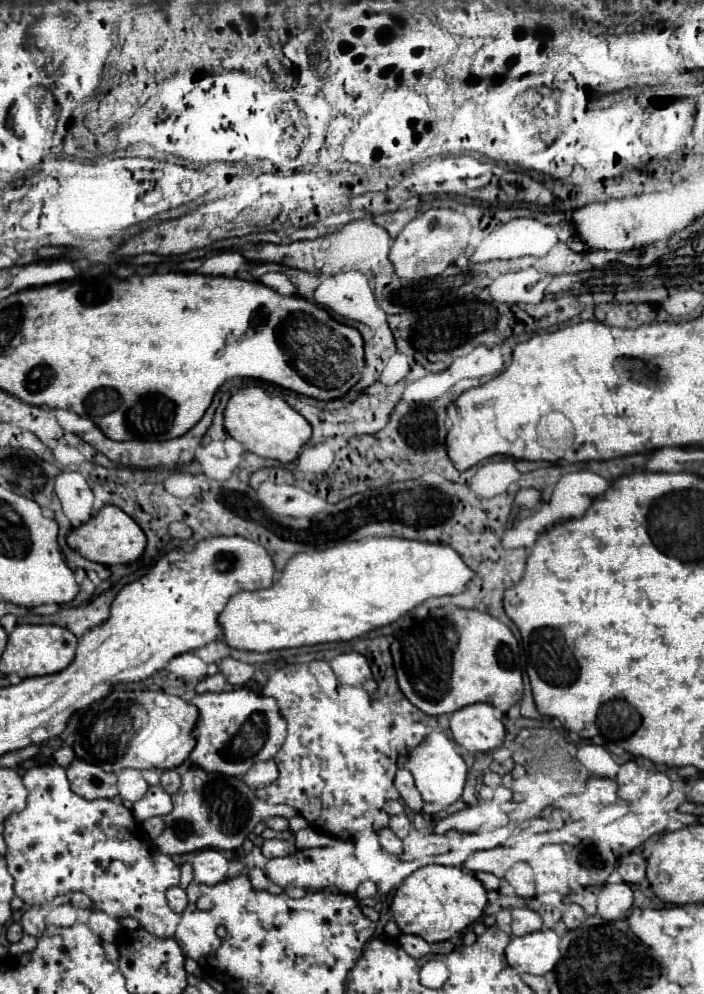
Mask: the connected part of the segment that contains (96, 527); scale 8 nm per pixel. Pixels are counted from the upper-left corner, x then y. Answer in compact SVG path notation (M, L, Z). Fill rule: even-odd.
M115 505L101 507L93 517L73 527L67 535L67 545L71 549L75 549L81 557L95 563L103 563L103 565L130 564L139 561L146 543L146 536L137 527L137 523Z

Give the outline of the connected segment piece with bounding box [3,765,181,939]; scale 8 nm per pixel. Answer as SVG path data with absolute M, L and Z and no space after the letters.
M37 765L25 773L23 783L29 791L27 807L3 821L3 839L7 843L5 863L13 877L15 895L27 905L39 905L43 901L49 903L59 893L69 895L73 891L83 891L95 901L97 909L113 915L113 901L117 901L127 917L135 917L143 929L155 937L173 937L181 915L173 913L173 909L167 907L165 891L171 885L179 883L179 867L171 857L159 853L153 841L145 839L147 835L139 825L135 825L131 811L127 811L123 805L113 803L111 799L85 801L77 797L69 789L65 771L59 765Z

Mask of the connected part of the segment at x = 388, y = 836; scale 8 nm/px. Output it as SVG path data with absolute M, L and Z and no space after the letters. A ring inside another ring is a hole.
M383 829L383 831L379 833L379 843L381 843L381 847L383 847L387 853L391 853L391 855L395 855L395 857L401 857L401 855L403 855L403 843L401 843L401 839L399 839L391 829Z

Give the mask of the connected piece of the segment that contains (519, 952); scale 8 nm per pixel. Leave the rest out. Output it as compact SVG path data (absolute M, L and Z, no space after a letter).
M541 929L521 937L511 937L505 947L507 965L517 973L545 975L559 959L559 935L553 929Z

